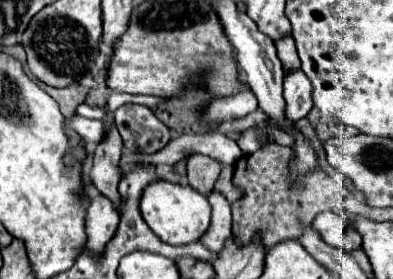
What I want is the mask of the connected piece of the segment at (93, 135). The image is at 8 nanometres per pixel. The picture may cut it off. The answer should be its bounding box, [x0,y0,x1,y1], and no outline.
[66,116,106,144]

